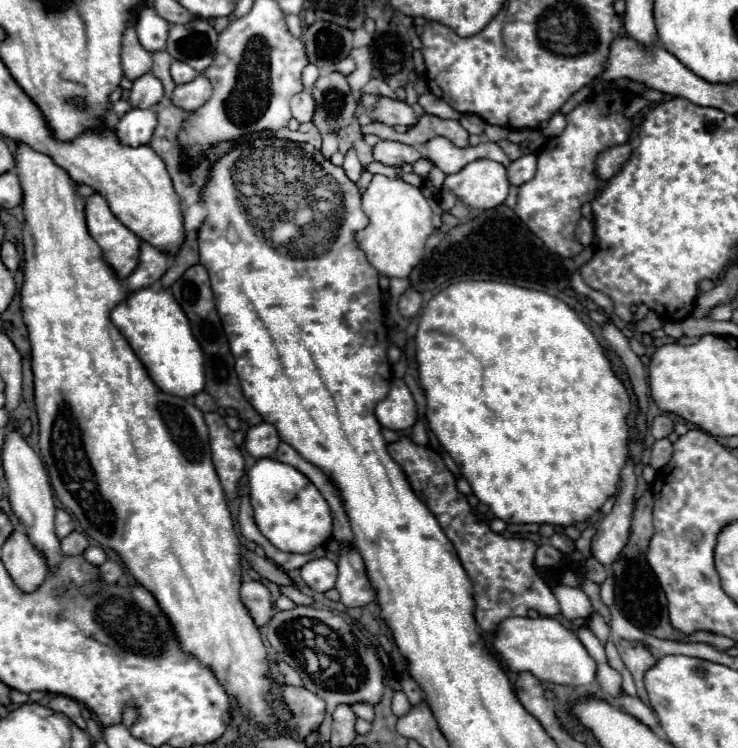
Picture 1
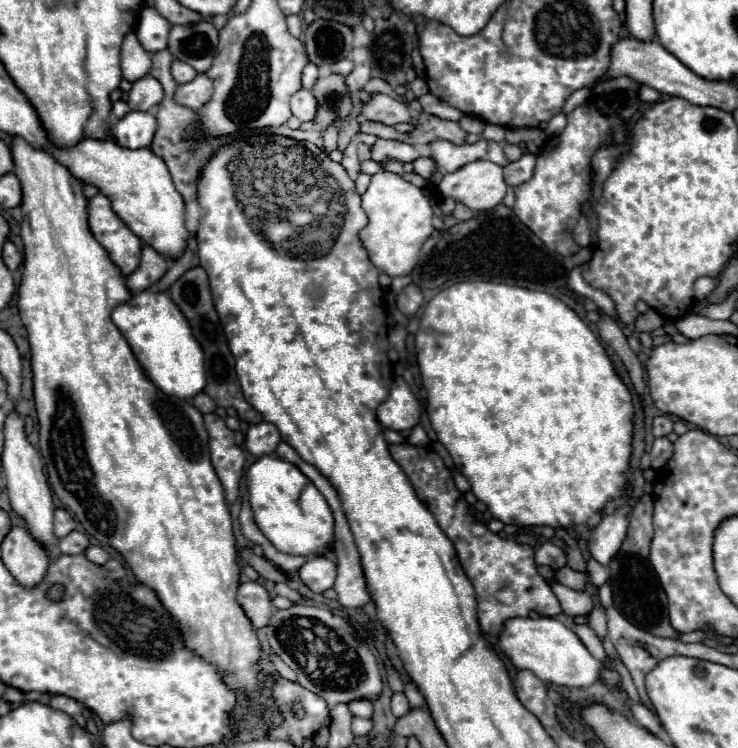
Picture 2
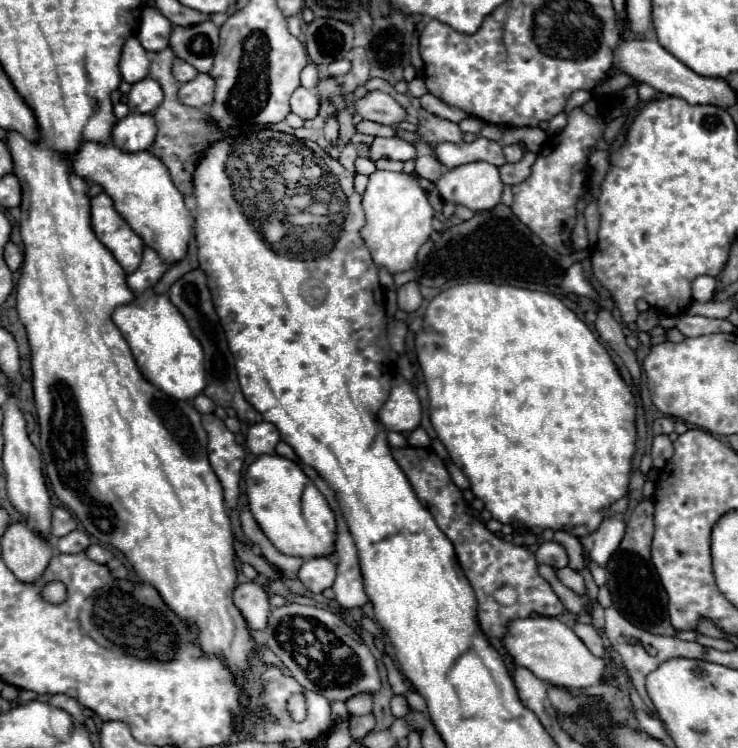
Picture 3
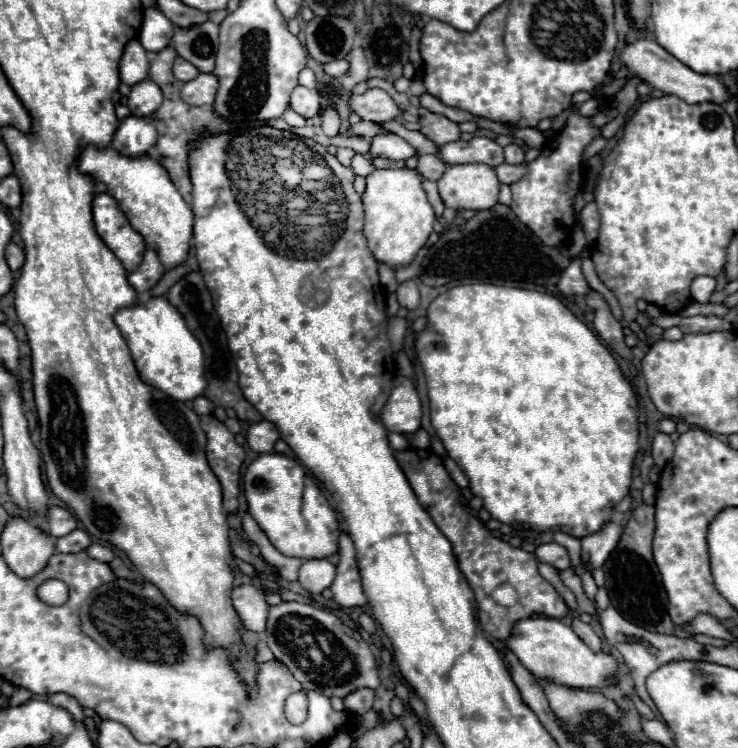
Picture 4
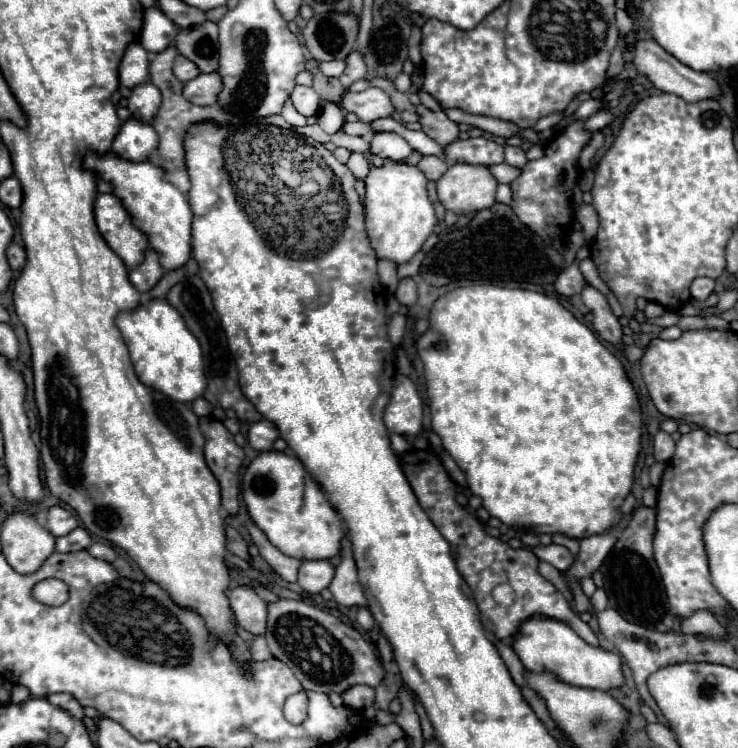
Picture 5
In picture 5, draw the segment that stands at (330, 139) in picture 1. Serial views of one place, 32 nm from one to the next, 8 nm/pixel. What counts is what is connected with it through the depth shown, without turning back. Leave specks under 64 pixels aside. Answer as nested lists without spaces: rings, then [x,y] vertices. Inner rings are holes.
[[[324,102],[322,110],[318,112],[318,124],[320,124],[320,128],[324,132],[334,134],[334,132],[338,132],[342,128],[344,114],[342,114],[342,110],[334,102]]]

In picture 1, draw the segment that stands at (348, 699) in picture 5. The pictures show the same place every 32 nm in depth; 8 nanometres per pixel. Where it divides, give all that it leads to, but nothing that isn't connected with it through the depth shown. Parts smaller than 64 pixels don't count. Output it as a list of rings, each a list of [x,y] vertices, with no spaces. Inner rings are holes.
[[[360,702],[360,704],[352,704],[350,708],[352,708],[352,712],[354,712],[358,718],[364,718],[364,720],[368,720],[368,722],[374,720],[374,708],[372,708],[370,704]]]

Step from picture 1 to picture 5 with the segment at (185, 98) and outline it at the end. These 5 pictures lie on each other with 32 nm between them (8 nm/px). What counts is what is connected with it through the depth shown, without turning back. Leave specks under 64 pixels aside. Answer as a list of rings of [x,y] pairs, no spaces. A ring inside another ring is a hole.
[[[200,74],[198,78],[184,84],[184,96],[192,100],[192,104],[216,104],[218,94],[222,90],[220,74]]]

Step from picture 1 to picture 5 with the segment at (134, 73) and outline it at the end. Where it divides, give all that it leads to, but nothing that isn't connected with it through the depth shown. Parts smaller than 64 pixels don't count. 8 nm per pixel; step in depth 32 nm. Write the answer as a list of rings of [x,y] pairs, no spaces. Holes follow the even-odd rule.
[[[130,44],[120,62],[120,84],[134,88],[148,80],[148,52],[138,44]]]

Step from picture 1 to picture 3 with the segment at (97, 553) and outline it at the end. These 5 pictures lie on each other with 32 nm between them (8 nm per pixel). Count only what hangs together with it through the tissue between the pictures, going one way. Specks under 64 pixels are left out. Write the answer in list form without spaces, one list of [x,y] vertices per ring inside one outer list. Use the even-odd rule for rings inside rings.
[[[92,544],[92,546],[88,546],[88,548],[86,548],[86,554],[88,554],[90,560],[96,560],[96,562],[100,562],[100,564],[106,564],[106,562],[110,562],[110,560],[114,558],[112,552],[110,552],[108,548],[100,546],[100,544]]]

